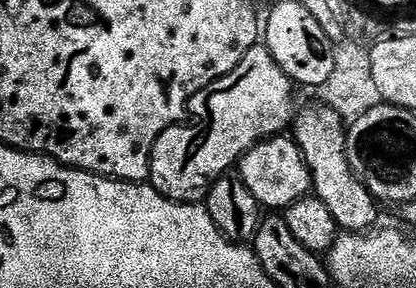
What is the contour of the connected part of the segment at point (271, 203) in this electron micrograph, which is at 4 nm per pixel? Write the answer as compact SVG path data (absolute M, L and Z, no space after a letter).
M287 135L270 137L254 145L239 161L237 175L245 187L253 191L253 199L267 211L286 211L313 189L311 168L305 163L305 155L297 142Z

